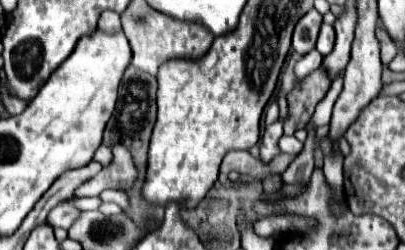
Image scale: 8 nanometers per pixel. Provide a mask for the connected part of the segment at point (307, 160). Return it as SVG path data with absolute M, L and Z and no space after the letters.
M311 128L307 132L309 132L309 138L305 142L303 152L281 174L283 176L283 182L289 184L289 186L305 188L309 184L309 180L311 180L311 174L313 174L313 138L315 138L315 130Z

